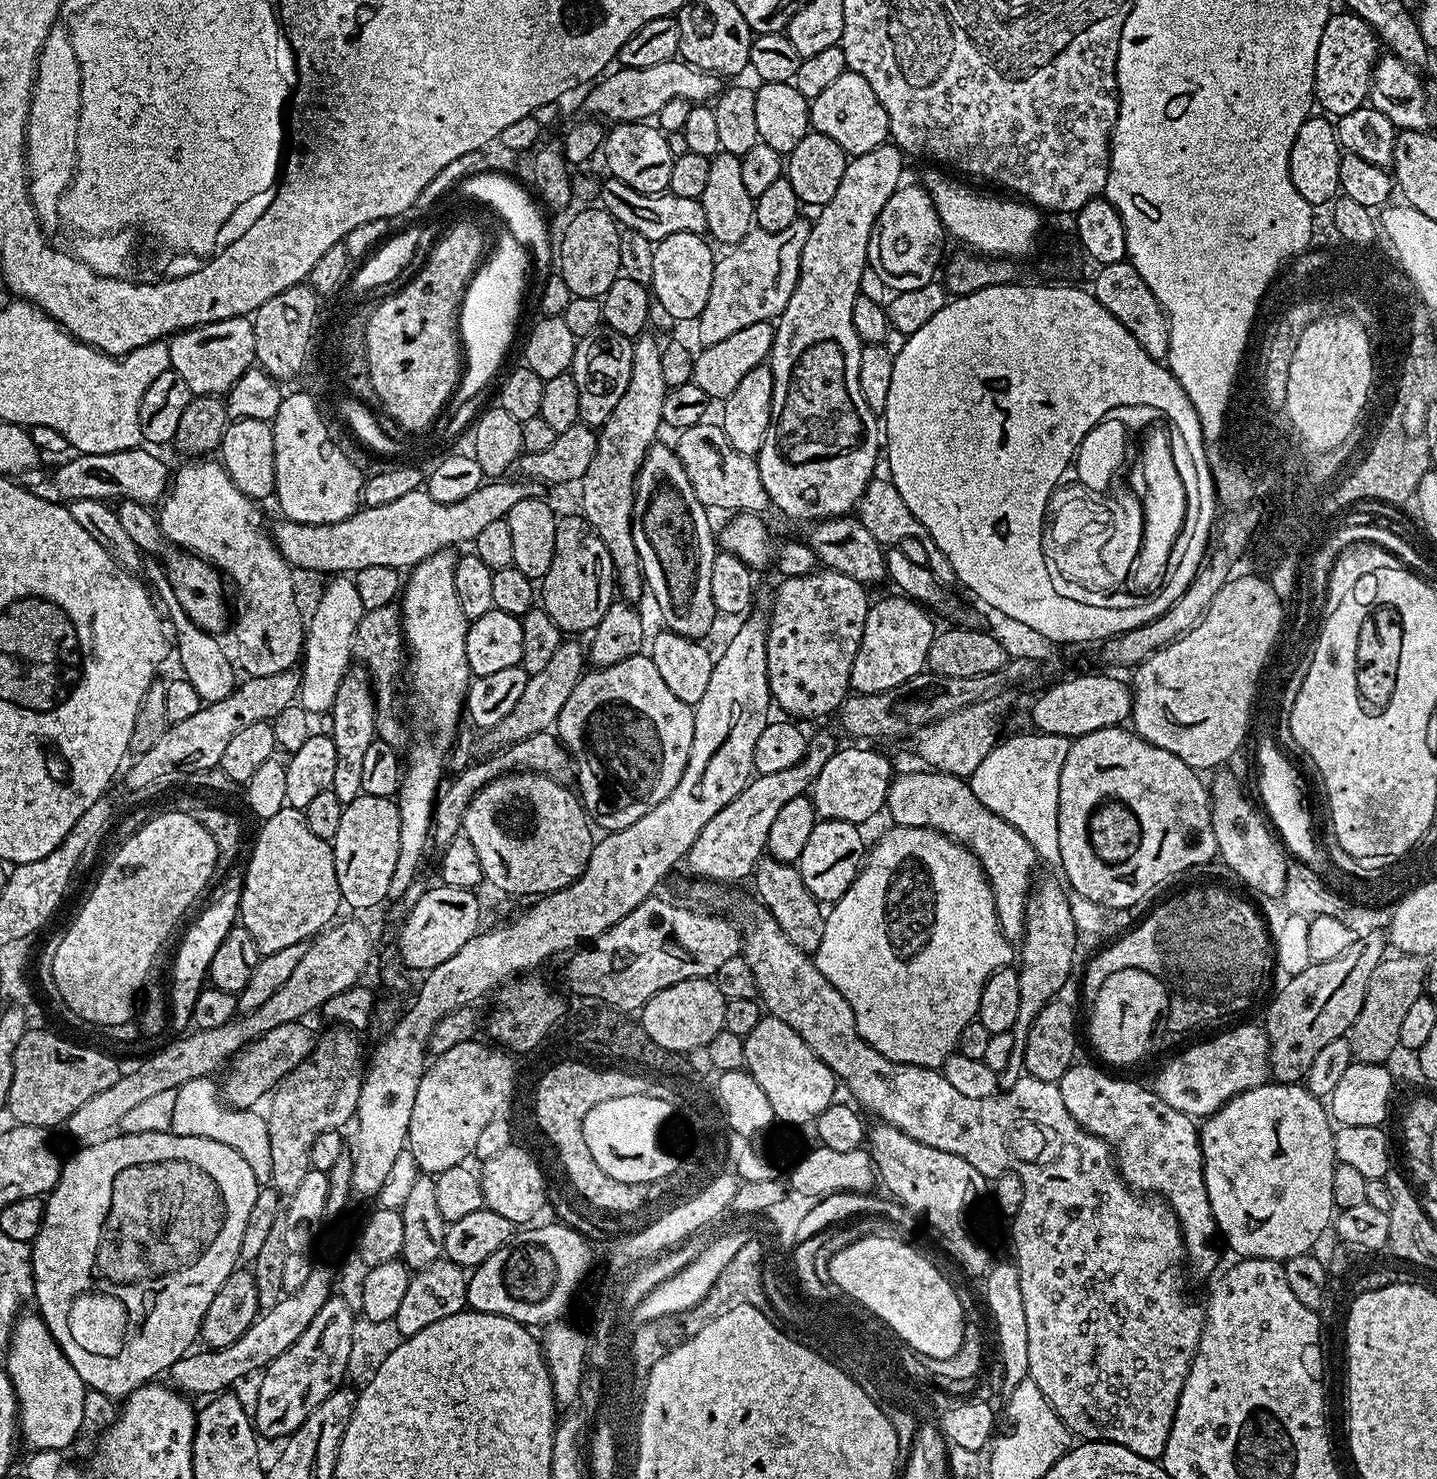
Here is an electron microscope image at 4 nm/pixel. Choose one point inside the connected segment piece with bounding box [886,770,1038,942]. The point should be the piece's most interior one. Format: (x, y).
(930, 799)

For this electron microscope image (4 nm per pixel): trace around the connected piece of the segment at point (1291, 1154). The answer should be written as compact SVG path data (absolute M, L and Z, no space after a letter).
M1269 1082L1263 1084L1262 1086L1258 1086L1257 1088L1251 1088L1250 1090L1246 1090L1245 1092L1239 1092L1238 1095L1232 1097L1231 1100L1227 1100L1223 1106L1221 1106L1214 1115L1207 1117L1199 1125L1198 1131L1200 1133L1200 1149L1202 1150L1202 1158L1204 1159L1204 1181L1206 1182L1206 1194L1210 1198L1210 1210L1214 1214L1214 1218L1216 1219L1216 1226L1219 1232L1219 1235L1222 1237L1224 1235L1224 1240L1229 1244L1230 1247L1233 1248L1237 1253L1235 1254L1240 1258L1251 1258L1253 1260L1278 1260L1285 1261L1290 1258L1294 1258L1295 1256L1302 1256L1313 1251L1312 1248L1316 1244L1316 1239L1319 1238L1320 1235L1323 1234L1324 1231L1329 1231L1330 1225L1334 1220L1334 1205L1332 1202L1332 1191L1330 1190L1330 1178L1334 1174L1334 1170L1336 1169L1336 1155L1334 1154L1334 1142L1332 1141L1332 1134L1334 1131L1333 1121L1330 1119L1330 1112L1327 1107L1324 1108L1322 1105L1321 1097L1316 1096L1314 1093L1309 1092L1307 1087L1303 1083L1299 1084L1278 1084L1275 1082Z

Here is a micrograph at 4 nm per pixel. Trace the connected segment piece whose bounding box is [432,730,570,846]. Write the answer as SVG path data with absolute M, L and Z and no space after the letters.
M555 731L535 732L532 736L527 736L525 740L518 740L515 744L509 744L499 749L497 756L492 756L489 760L484 760L481 764L473 763L471 766L463 769L460 776L452 785L445 787L437 795L436 810L432 813L432 830L434 840L437 845L443 846L451 842L455 836L461 835L464 826L464 815L470 806L470 802L478 795L482 789L505 772L514 772L517 770L527 770L529 772L541 772L547 776L564 778L570 772L570 757L568 749L556 735Z

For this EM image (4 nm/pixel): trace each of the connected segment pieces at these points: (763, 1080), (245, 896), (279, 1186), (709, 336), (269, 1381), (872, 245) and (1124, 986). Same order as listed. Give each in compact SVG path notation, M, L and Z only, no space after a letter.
M761 1015L758 1026L743 1037L746 1071L766 1090L772 1115L784 1124L804 1124L815 1121L837 1099L836 1075L806 1046L806 1042L786 1022L777 1016Z
M285 806L278 810L278 814L274 814L274 818L263 821L259 827L260 833L256 836L252 857L244 872L238 920L250 938L254 938L260 953L269 956L274 954L274 950L311 941L317 934L324 932L337 919L336 911L342 908L342 901L338 890L338 874L334 870L332 845L310 831L301 809Z
M346 1026L333 1027L332 1033L322 1036L316 1043L310 1056L302 1061L290 1074L280 1081L273 1091L270 1101L272 1106L268 1111L267 1120L270 1134L270 1152L272 1154L271 1185L281 1194L281 1197L292 1196L298 1190L299 1183L305 1178L312 1167L312 1150L314 1142L320 1134L339 1131L343 1125L355 1117L358 1098L361 1096L361 1086L364 1077L364 1061L362 1048L357 1036Z
M798 218L786 226L786 230L767 232L758 227L744 235L737 244L731 245L723 257L717 259L714 266L714 282L710 282L710 298L706 298L706 306L695 321L694 327L700 335L700 344L707 346L714 342L722 342L722 338L730 338L730 334L738 334L746 326L754 326L754 322L775 321L790 302L790 294L794 294L794 286L798 286L800 263L802 262L802 246L806 246L806 238L812 229L811 223Z
M329 1296L322 1310L314 1314L314 1322L310 1322L310 1326L302 1330L302 1338L298 1338L298 1342L294 1342L294 1346L290 1346L286 1354L278 1354L278 1358L274 1358L274 1362L270 1362L259 1373L254 1427L265 1441L279 1441L291 1436L294 1430L298 1430L298 1426L302 1426L302 1422L306 1422L314 1406L322 1406L330 1393L337 1391L345 1383L347 1358L350 1356L356 1322L357 1317L343 1296Z
M919 183L907 184L900 185L882 208L868 243L871 271L895 293L917 289L935 279L946 239L946 229L928 189Z
M1118 970L1118 974L1110 974L1098 990L1098 998L1091 1001L1092 1008L1092 1044L1100 1051L1100 1056L1104 1060L1109 1060L1112 1064L1132 1064L1135 1060L1140 1060L1148 1052L1148 1047L1152 1044L1152 1031L1156 1028L1156 1023L1161 1023L1168 1007L1168 993L1164 991L1164 983L1142 970Z

